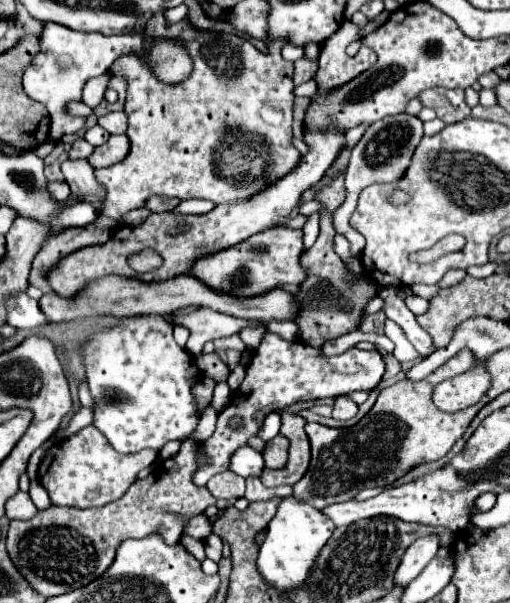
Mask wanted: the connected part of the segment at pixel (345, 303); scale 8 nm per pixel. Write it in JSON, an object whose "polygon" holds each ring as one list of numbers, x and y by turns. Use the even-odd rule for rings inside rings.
{"polygon":[[344,173,338,175,338,179,332,181,330,185,322,187,320,193,316,195,316,199,320,199,326,205,326,209,320,213,320,235,318,235,316,243,300,257,302,269,306,269,306,281,300,285,300,289,296,293,298,305,302,305,302,313,298,313,296,323,302,331,302,341,310,347,320,347,324,341,330,341,330,339,336,339,350,331,356,331,366,305,374,297,378,297,378,287,370,285,366,277,362,281,358,281,358,285,354,285,354,289,350,289,350,281,348,281,350,275,344,273,342,259,334,253,336,231,332,227,332,211,338,209,346,199]]}

